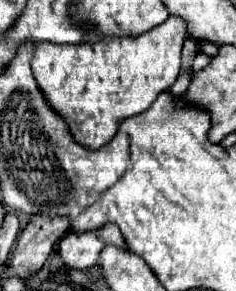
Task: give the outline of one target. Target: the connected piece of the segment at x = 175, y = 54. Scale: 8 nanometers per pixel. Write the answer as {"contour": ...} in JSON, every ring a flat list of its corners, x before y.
{"contour":[[168,16,168,20,158,28,152,28,142,36,130,36,130,40,94,40,94,44,42,42,34,50,32,72,48,104,66,118,74,138,88,148,100,148,112,140,118,122,122,118,148,110,150,104,156,100,156,96,174,84,182,68,184,40,186,40,186,20]]}

